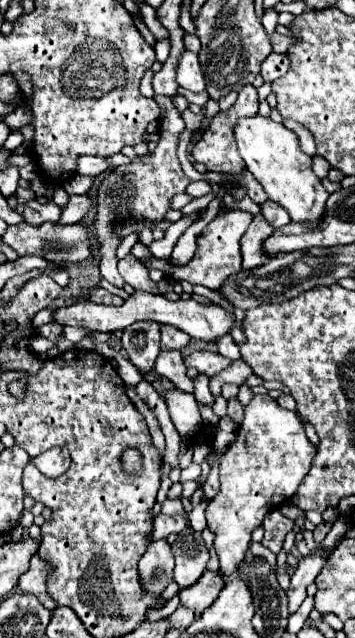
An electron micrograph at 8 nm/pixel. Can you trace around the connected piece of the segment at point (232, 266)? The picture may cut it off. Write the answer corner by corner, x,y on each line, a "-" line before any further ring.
228,211
228,213
218,213
218,217
204,227
204,231
198,237
198,249
192,261
184,267
172,267
168,261
162,259
150,259
146,267
156,267
160,269
166,277
174,281
188,281
188,283
200,283
210,289
218,289
232,273
240,271
242,265
242,255
240,255
240,237
248,229
252,221
252,213
246,211

